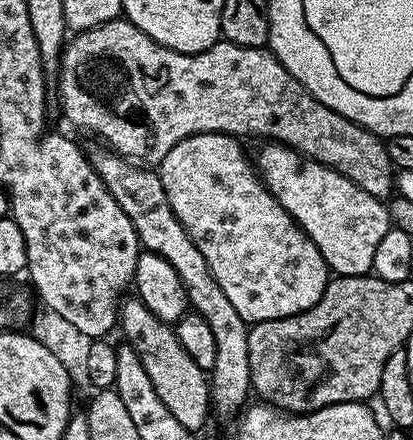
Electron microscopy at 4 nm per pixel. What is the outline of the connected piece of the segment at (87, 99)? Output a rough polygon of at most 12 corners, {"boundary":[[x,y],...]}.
{"boundary":[[125,18],[65,45],[61,115],[161,165],[263,136],[386,198],[383,137],[266,48],[157,44]]}

